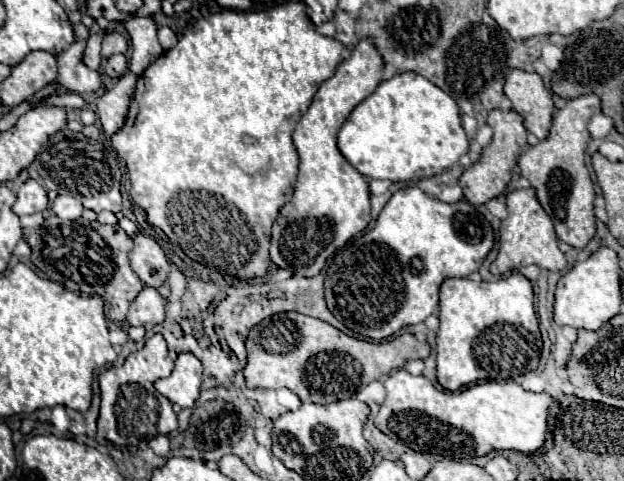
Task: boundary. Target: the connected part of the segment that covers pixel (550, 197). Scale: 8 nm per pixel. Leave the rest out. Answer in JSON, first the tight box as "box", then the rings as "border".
{"box":[519,94,601,248],"border":[[[585,94],[569,100],[565,108],[555,112],[549,138],[523,152],[519,158],[521,174],[537,190],[537,200],[553,220],[559,240],[567,242],[573,248],[585,248],[587,242],[595,236],[597,228],[595,226],[597,220],[593,214],[595,188],[585,168],[585,150],[587,142],[591,140],[587,124],[591,116],[597,114],[599,110],[601,100],[595,94]]]}

